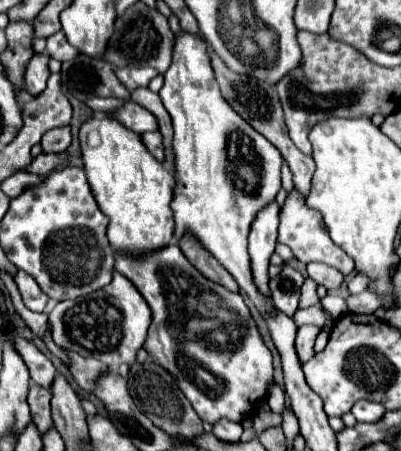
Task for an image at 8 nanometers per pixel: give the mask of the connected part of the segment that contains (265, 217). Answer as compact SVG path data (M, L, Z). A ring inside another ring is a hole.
M276 201L264 207L258 213L256 221L252 223L252 231L248 237L248 253L250 253L254 285L266 299L270 299L268 261L270 261L270 255L274 253L274 245L278 239L278 213L280 213L280 207L276 205Z

